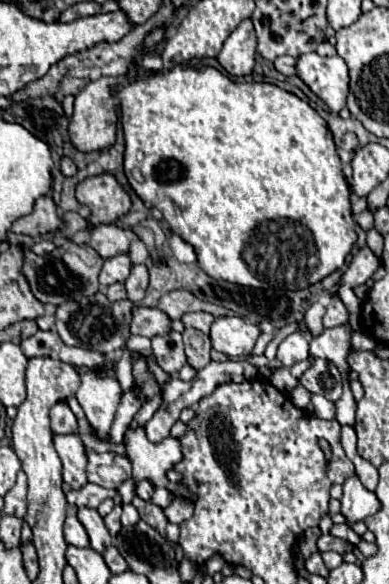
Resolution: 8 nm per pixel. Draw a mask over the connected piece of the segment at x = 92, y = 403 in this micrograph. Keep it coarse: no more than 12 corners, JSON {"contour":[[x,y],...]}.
{"contour":[[80,365],[76,393],[86,419],[104,437],[122,387],[116,377]]}

